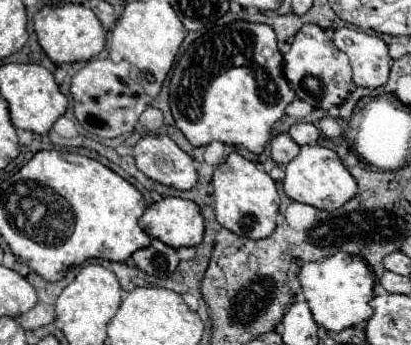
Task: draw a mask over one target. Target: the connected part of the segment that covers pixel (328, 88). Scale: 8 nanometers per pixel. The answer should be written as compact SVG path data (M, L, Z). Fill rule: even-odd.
M305 24L293 38L291 48L283 54L283 72L295 90L295 94L309 102L313 108L329 110L331 106L339 106L351 92L351 64L345 52L337 50L337 46L327 38L325 30L317 24Z

